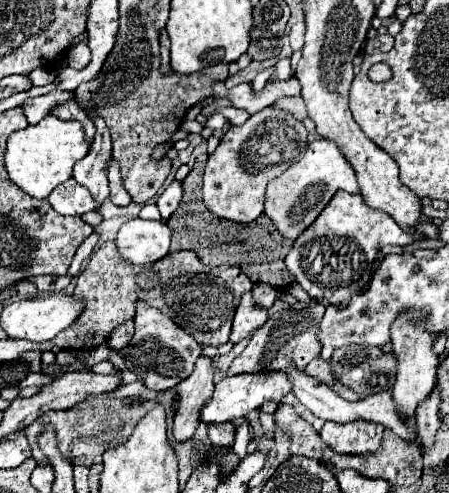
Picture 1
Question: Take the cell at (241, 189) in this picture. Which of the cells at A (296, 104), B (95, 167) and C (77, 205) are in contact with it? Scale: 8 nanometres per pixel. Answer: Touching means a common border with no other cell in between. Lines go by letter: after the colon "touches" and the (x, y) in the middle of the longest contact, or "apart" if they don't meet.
A: touches (288, 112)
B: apart
C: apart

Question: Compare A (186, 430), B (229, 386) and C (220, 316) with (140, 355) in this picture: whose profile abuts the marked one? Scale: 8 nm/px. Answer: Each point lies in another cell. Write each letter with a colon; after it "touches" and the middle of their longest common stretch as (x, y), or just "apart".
A: touches (190, 373)
B: apart
C: touches (168, 318)

